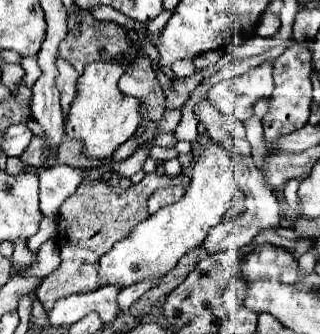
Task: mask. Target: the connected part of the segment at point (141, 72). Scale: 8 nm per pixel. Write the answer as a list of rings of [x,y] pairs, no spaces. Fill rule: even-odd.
[[[147,55],[133,59],[131,71],[127,75],[123,75],[119,81],[119,89],[123,93],[127,93],[131,97],[139,97],[143,101],[145,127],[153,129],[153,123],[159,121],[165,113],[165,109],[163,109],[165,95],[161,91],[161,85],[157,81],[155,71],[151,69]]]

